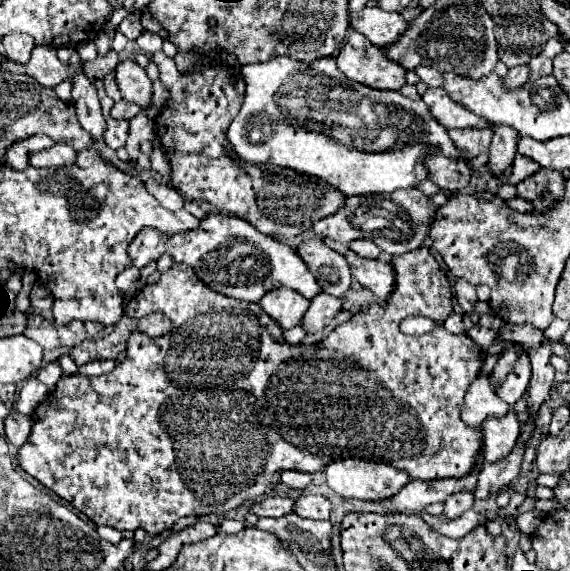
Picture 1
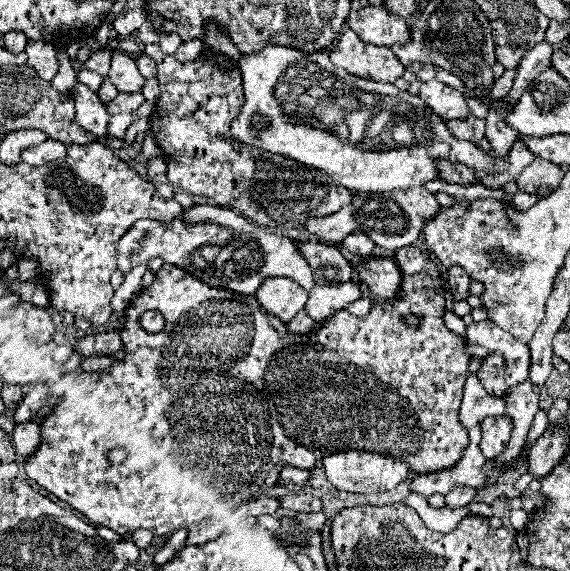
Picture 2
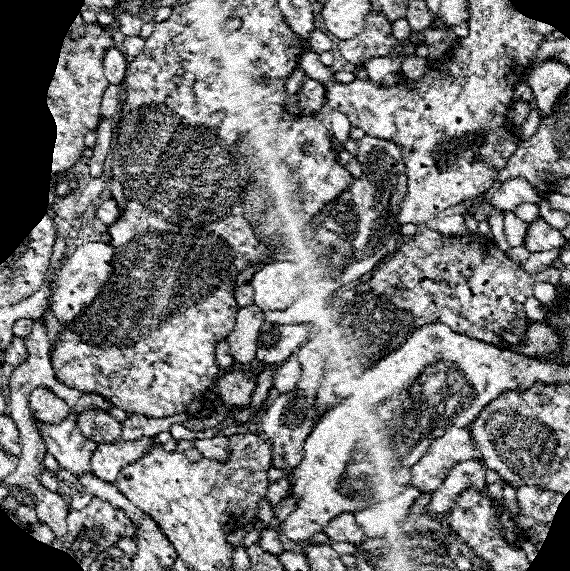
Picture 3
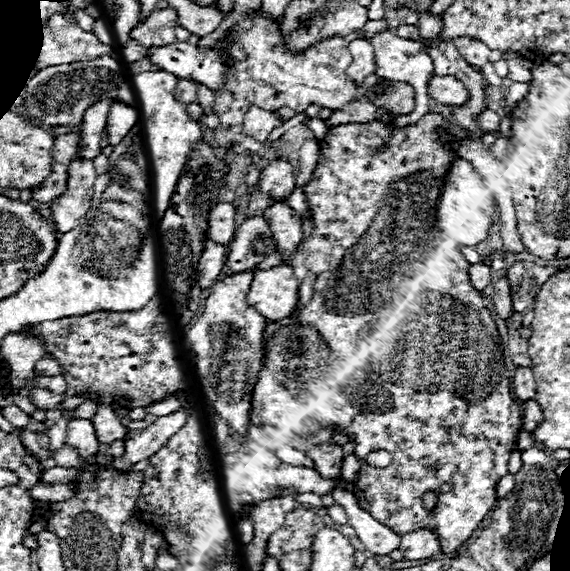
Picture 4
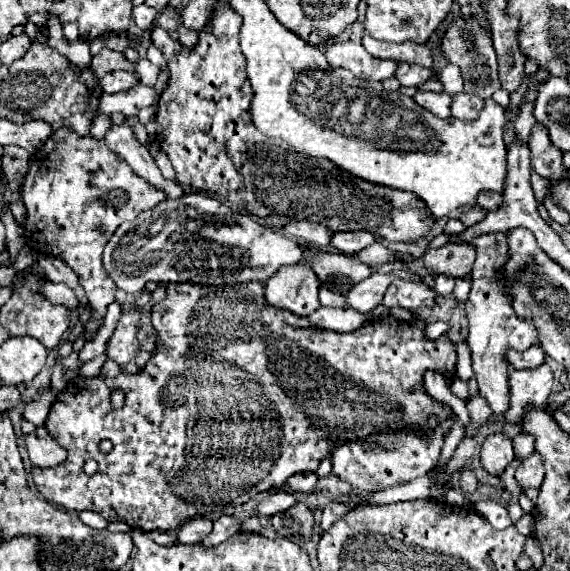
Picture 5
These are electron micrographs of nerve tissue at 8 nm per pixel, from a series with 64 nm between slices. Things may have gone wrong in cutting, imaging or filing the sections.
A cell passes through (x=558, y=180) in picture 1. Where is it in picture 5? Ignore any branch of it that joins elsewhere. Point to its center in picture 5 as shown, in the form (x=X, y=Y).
(x=547, y=160)

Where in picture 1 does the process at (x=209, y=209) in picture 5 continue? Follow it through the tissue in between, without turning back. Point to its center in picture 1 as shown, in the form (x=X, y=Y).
(x=231, y=258)

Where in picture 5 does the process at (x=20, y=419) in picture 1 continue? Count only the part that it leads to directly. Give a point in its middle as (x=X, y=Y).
(x=44, y=452)

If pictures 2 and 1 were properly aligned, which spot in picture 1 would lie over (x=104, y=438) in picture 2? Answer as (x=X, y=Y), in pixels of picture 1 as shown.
(x=98, y=436)

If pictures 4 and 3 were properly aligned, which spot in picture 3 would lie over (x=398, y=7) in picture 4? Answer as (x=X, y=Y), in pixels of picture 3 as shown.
(x=55, y=497)

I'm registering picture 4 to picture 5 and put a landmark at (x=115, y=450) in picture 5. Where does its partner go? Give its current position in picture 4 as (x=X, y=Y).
(x=433, y=463)

